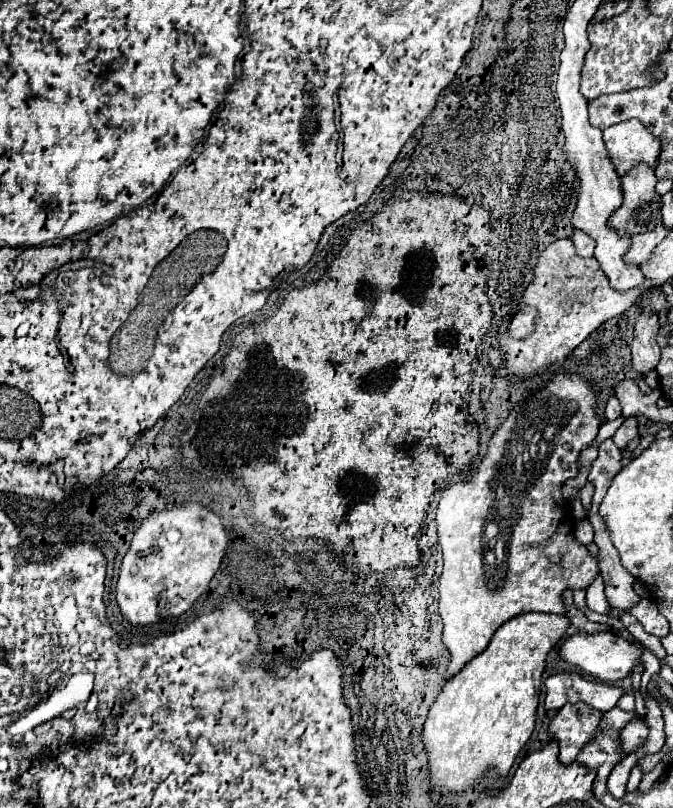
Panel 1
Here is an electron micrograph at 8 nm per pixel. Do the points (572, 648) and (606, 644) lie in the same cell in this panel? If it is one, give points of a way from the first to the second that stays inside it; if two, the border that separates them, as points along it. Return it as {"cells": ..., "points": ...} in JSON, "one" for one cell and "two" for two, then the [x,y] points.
{"cells":"one","points":[[589,650]]}

